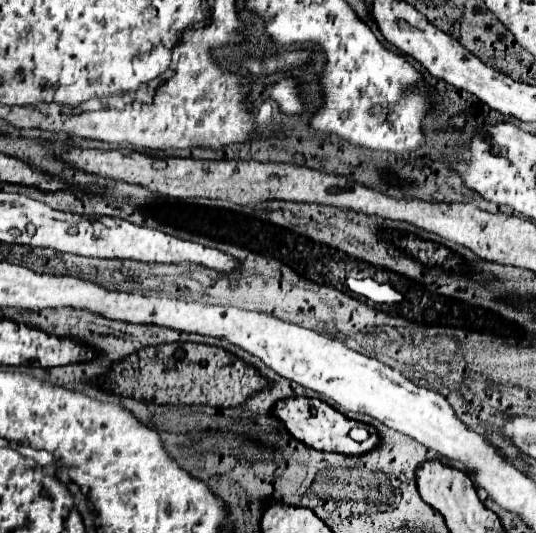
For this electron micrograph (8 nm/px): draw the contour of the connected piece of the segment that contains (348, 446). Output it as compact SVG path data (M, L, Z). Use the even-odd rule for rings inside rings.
M297 396L297 398L283 400L283 402L279 402L275 406L275 416L285 422L287 430L291 432L291 436L295 436L297 440L301 440L303 444L307 444L307 446L311 446L315 450L341 452L341 454L347 454L347 456L361 456L361 454L367 454L367 452L379 448L379 444L381 444L381 438L379 438L379 432L377 432L375 426L371 426L367 422L351 420L351 418L347 418L345 414L341 414L339 410L335 410L333 406L329 406L327 402L323 402L319 398L303 398L303 396ZM351 428L371 430L371 438L365 440L365 442L355 442L349 436Z

